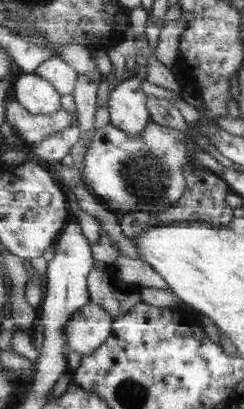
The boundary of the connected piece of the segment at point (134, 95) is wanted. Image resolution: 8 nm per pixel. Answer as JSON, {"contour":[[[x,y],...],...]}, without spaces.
{"contour":[[[142,82],[118,84],[108,98],[109,121],[128,135],[141,134],[152,120],[147,101]]]}

